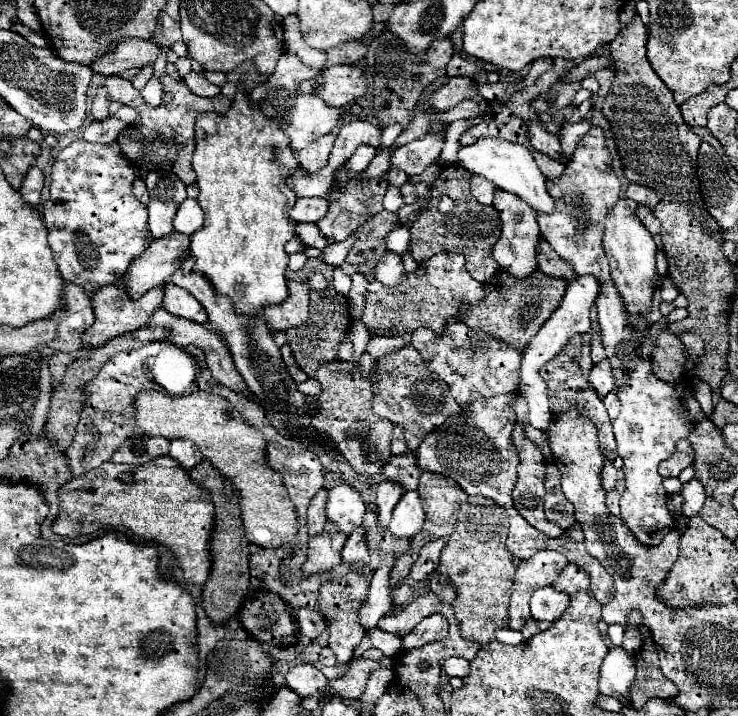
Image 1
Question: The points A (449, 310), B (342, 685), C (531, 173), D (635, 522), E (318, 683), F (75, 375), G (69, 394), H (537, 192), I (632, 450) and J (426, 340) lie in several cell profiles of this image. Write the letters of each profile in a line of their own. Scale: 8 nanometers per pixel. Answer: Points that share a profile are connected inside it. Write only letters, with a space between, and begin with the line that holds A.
A
B
C H
D I
E
F G
J

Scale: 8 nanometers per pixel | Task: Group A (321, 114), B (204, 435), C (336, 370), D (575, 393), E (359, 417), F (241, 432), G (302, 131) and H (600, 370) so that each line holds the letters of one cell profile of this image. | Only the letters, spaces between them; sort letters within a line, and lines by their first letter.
A G
B F
C E
D
H

